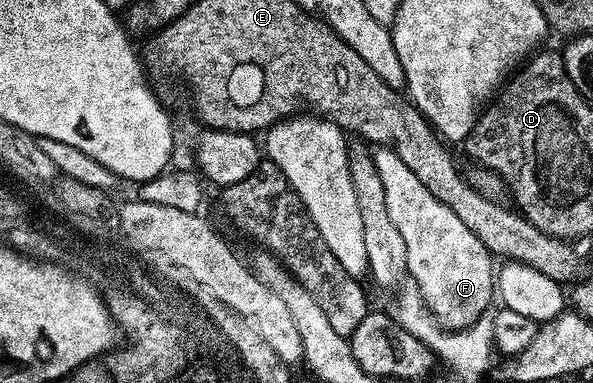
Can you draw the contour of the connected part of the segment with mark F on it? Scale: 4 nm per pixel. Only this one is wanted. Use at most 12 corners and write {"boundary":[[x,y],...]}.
{"boundary":[[398,157],[374,158],[445,332],[485,318],[494,256]]}

